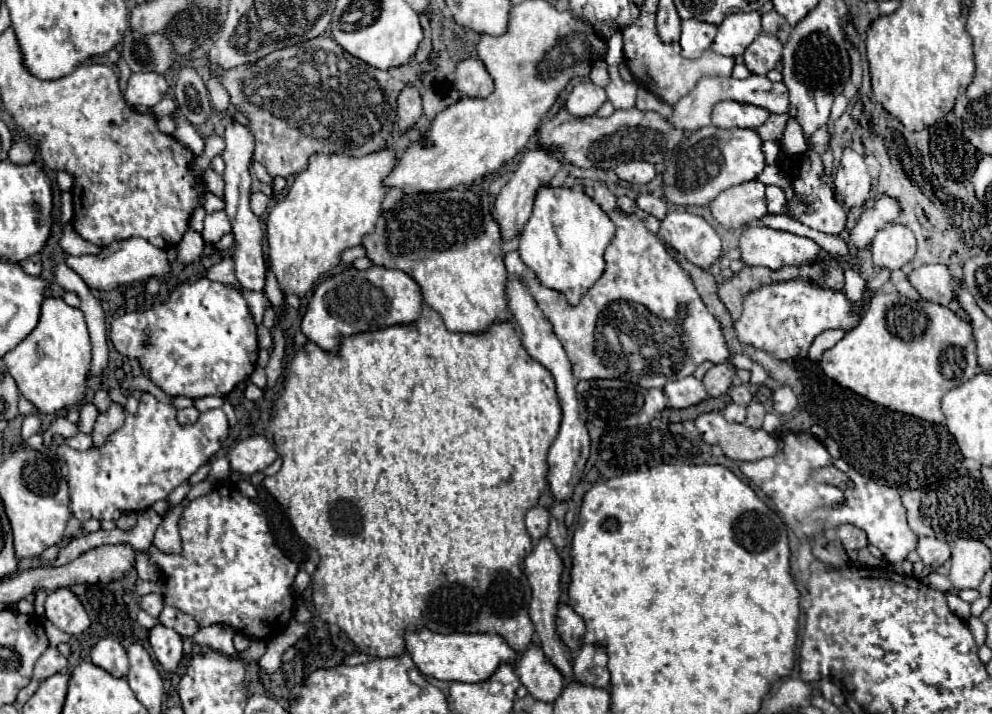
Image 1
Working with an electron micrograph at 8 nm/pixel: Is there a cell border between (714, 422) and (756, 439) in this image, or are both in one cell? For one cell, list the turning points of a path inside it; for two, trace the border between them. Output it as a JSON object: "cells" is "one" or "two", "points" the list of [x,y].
{"cells":"one","points":[[735,429]]}

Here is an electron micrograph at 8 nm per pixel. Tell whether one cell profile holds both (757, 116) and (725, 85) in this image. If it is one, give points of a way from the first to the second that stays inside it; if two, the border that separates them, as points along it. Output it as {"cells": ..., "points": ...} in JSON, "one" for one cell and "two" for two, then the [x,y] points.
{"cells":"two","points":[[712,125],[711,115],[714,106],[724,100],[761,106],[771,113]]}

